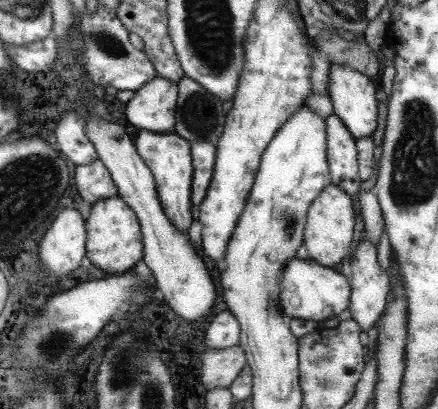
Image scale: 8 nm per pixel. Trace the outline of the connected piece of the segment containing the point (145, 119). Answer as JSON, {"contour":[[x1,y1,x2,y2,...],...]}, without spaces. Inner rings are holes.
{"contour":[[154,76,144,87,138,88,128,102,126,122,148,132,174,132,178,98,179,87,176,82]]}

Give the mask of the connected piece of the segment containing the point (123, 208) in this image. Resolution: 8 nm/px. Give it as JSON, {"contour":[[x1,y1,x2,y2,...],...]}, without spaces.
{"contour":[[118,196,94,202,86,219,85,253,88,260,108,275,126,273,143,260,143,233,139,218,130,205]]}

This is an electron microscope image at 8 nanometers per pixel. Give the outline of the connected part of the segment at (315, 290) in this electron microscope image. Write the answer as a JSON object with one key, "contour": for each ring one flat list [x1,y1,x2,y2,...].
{"contour":[[292,258,284,263,282,281,280,281,280,310,287,320,299,319,320,323,320,321,334,317,344,317,344,310,348,308,350,300,350,284,348,280,338,274,338,270,324,268,324,265,314,260]]}

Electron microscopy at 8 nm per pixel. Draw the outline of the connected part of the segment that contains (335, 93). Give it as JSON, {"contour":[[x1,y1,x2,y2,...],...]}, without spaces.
{"contour":[[330,63,330,76,328,76,328,96,332,99,333,113,343,120,351,135,358,138,368,138,376,130,378,120,378,100,376,100,376,86,370,77,358,72,350,66]]}

